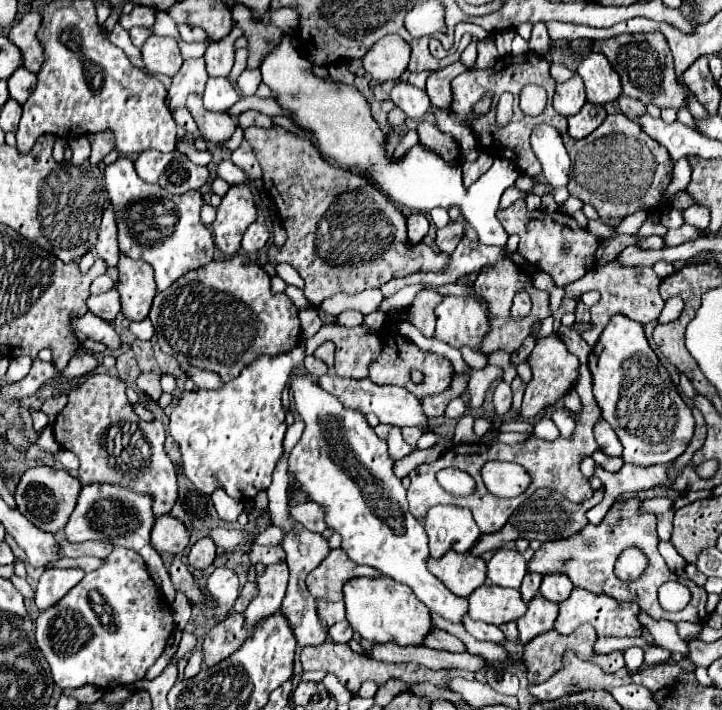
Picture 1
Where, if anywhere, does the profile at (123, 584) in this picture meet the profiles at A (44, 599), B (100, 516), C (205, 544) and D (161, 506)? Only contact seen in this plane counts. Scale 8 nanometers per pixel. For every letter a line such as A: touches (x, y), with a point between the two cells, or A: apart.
A: touches (64, 594)
B: touches (148, 569)
C: apart
D: apart

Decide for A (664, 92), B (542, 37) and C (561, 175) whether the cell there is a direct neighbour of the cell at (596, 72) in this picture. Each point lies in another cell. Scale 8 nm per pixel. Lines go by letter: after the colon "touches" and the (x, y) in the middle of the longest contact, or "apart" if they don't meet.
A: touches (611, 66)
B: apart
C: apart

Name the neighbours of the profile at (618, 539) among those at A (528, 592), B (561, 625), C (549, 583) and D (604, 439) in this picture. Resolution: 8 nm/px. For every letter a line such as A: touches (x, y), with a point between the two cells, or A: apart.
A: touches (535, 572)
B: touches (609, 596)
C: touches (563, 574)
D: apart

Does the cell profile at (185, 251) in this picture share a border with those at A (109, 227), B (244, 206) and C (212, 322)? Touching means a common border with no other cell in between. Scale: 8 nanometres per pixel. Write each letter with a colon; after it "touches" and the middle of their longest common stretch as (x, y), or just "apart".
A: touches (117, 228)
B: touches (213, 241)
C: touches (185, 273)

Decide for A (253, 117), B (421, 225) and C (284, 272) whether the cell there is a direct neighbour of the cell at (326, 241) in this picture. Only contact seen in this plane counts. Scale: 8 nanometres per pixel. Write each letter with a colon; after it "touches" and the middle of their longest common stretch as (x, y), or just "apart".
A: touches (259, 126)
B: touches (406, 236)
C: touches (295, 270)

